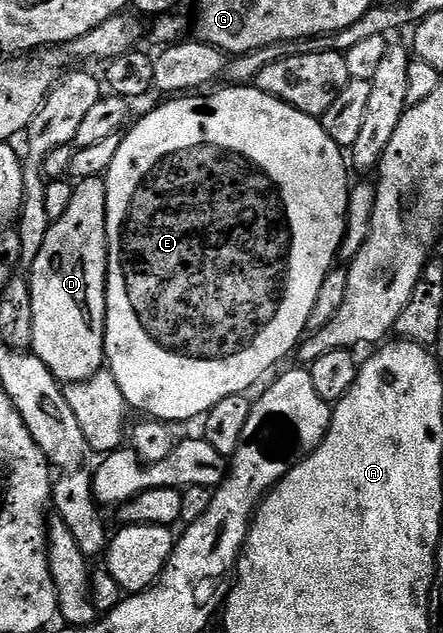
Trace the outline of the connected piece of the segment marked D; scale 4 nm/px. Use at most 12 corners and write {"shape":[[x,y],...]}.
{"shape":[[80,179],[29,265],[31,348],[105,364],[107,181]]}

